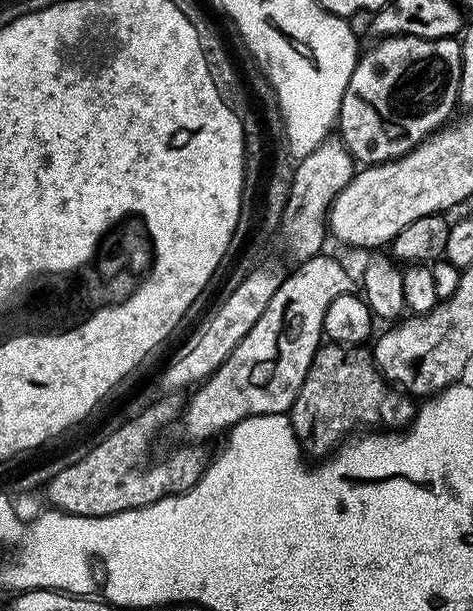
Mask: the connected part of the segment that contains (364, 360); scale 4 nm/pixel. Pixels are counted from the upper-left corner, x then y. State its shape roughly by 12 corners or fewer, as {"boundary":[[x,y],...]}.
{"boundary":[[324,344],[289,414],[326,458],[364,427],[406,430],[416,402],[363,347]]}

